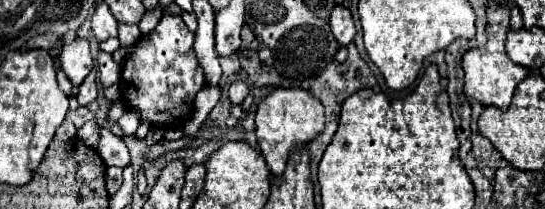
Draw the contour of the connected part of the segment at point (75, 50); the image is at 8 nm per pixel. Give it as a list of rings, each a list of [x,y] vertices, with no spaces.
[[[75,38],[71,44],[63,46],[61,50],[61,68],[73,86],[79,86],[85,76],[93,70],[93,56],[89,52],[89,42],[83,38]]]

